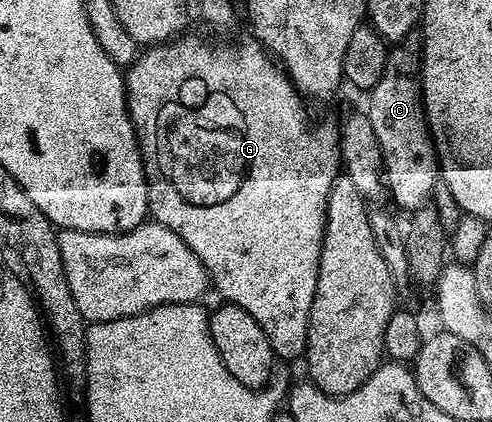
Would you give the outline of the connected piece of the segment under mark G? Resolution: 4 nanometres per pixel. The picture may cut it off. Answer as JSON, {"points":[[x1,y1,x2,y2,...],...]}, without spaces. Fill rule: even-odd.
{"points":[[181,35,167,43,145,48,137,56,136,62,126,69,124,87,128,90,128,114,132,116,132,126,136,128,136,138,144,160,148,180,148,212,151,220,170,227,170,231,174,231,174,235,178,235,182,243,186,243,186,247,198,255,211,284,224,296,221,298,227,304,242,307,254,315,258,327,266,331,266,339,270,339,273,354,277,358,285,357,288,361,295,357,303,358,308,347,308,316,318,287,324,224,328,218,328,196,342,169,340,134,335,124,316,125,313,129,308,126,305,98,279,64,264,52,259,41,247,39,237,45,207,45,192,36,196,35]]}

